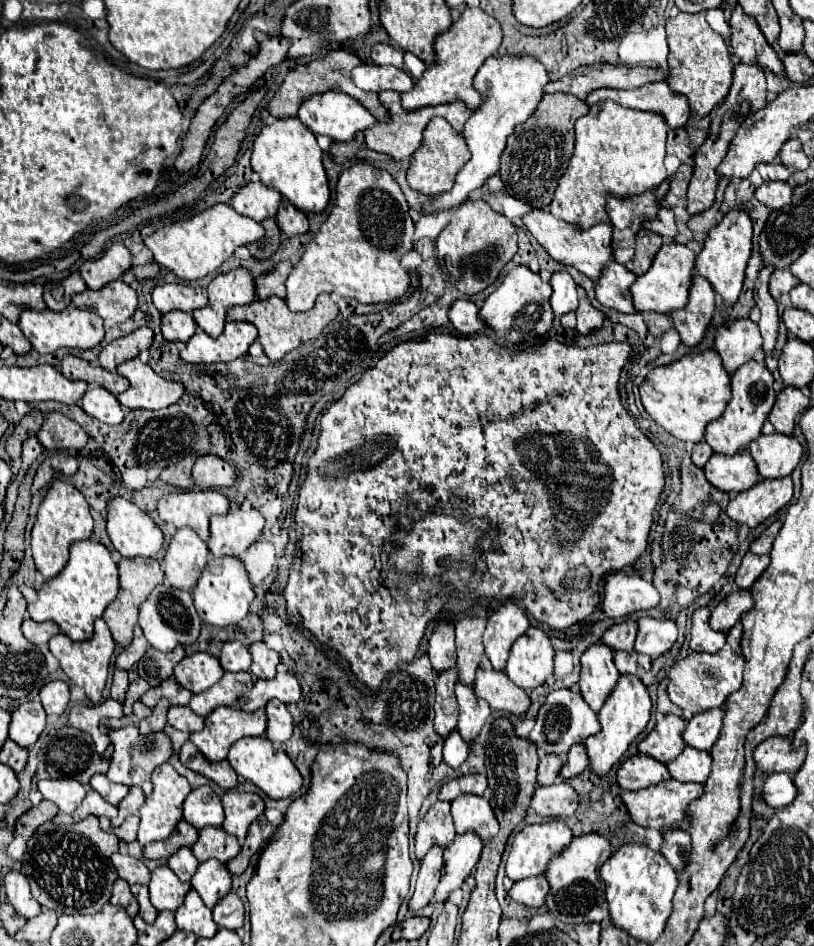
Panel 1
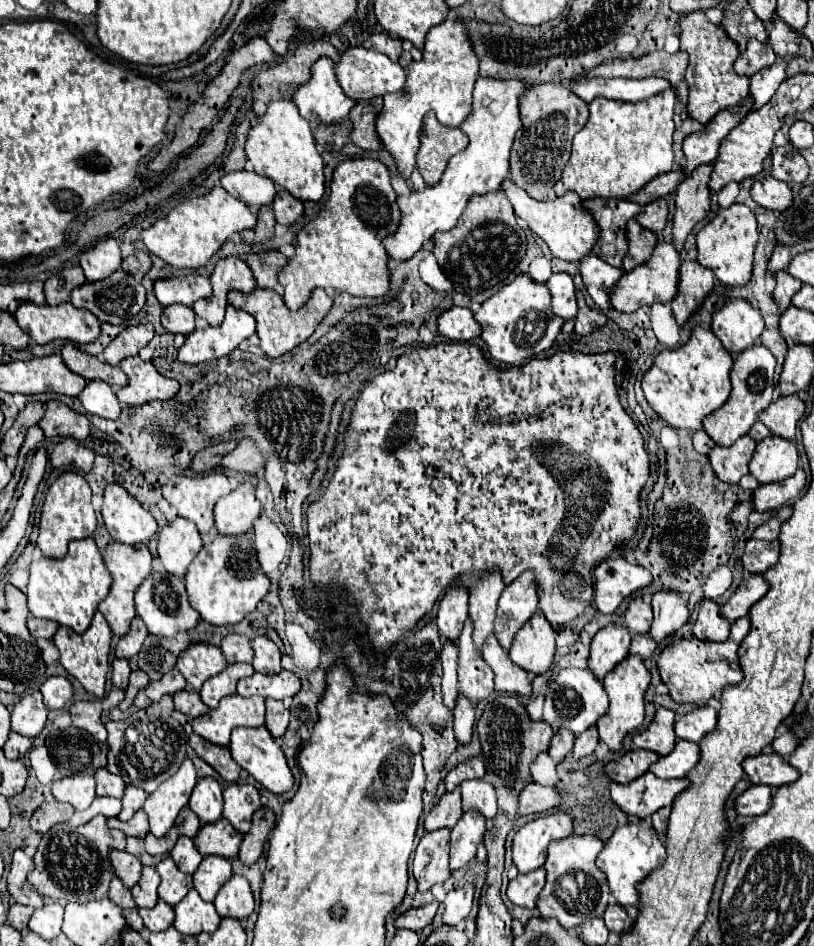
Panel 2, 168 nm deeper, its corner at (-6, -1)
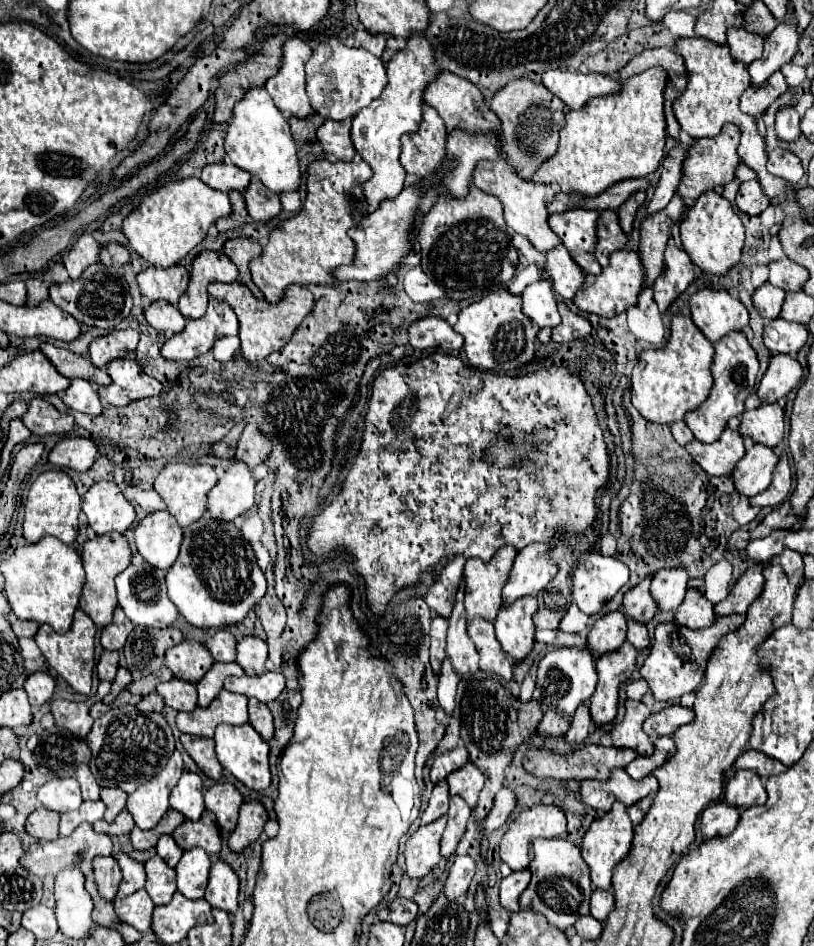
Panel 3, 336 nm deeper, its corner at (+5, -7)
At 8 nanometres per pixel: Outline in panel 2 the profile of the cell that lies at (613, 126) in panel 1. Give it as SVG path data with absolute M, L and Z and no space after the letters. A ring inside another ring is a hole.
M664 91L642 103L624 103L604 97L594 99L590 103L588 123L574 135L570 161L554 187L556 195L576 191L584 201L594 197L630 197L656 175L672 171L674 105L674 91Z

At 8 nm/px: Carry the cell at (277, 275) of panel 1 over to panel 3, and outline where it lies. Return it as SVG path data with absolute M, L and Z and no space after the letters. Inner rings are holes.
M235 237L235 239L225 241L223 251L225 251L225 255L237 265L237 269L239 269L239 281L241 281L243 285L247 285L253 295L263 297L263 293L261 293L261 291L257 289L257 285L251 281L251 273L249 273L249 261L251 261L253 257L259 257L259 255L261 255L261 245L259 245L259 241L257 241L257 239L251 239L251 237Z

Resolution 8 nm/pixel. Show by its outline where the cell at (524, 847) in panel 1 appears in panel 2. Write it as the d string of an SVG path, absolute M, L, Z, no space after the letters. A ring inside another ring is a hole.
M552 813L520 827L512 843L514 865L518 867L518 873L532 873L534 869L542 867L548 855L548 845L572 833L574 821L570 813Z

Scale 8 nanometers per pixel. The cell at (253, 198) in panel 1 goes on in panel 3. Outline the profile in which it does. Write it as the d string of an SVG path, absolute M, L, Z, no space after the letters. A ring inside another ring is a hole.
M209 163L201 171L201 181L211 189L229 193L231 189L237 189L237 191L247 189L251 175L231 163Z

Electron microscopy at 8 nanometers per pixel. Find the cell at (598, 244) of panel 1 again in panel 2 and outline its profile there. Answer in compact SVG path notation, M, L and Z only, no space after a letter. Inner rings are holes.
M504 179L502 189L506 191L508 199L512 201L516 217L524 219L528 223L530 231L534 231L538 237L542 237L546 241L546 245L550 247L554 257L580 263L580 259L584 259L584 255L590 255L590 251L596 245L596 239L600 237L600 227L592 219L592 213L580 203L580 197L576 193L570 191L564 197L556 197L554 201L542 203L542 201L534 201L532 197L528 197L528 193L524 189L516 187L510 179Z

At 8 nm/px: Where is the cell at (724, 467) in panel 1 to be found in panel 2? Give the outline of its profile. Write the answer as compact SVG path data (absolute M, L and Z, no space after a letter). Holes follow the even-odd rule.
M744 435L742 439L738 439L734 445L730 447L714 447L708 453L708 459L712 463L712 469L716 473L716 477L724 483L730 485L738 485L740 479L744 475L748 475L748 463L754 455L754 439L750 435Z

